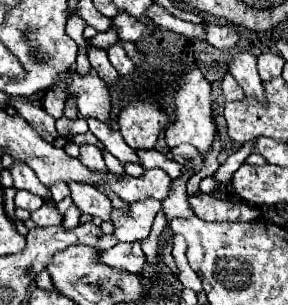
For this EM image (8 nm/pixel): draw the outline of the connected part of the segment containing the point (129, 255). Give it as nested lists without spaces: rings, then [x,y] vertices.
[[[120,242],[116,244],[116,248],[110,248],[106,252],[100,254],[100,262],[110,266],[110,268],[118,268],[122,272],[140,272],[140,264],[144,264],[146,256],[140,248],[140,242],[132,242],[132,244],[126,244],[126,242]]]

